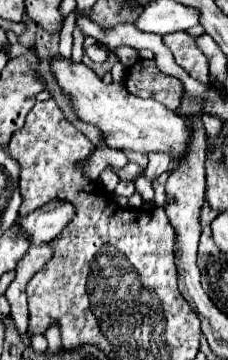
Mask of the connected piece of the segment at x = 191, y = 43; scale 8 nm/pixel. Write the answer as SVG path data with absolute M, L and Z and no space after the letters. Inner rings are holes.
M180 31L180 33L172 33L172 35L164 35L162 41L172 51L176 63L190 77L198 79L204 85L210 85L210 79L208 79L208 59L198 49L194 37L190 37L186 31Z

